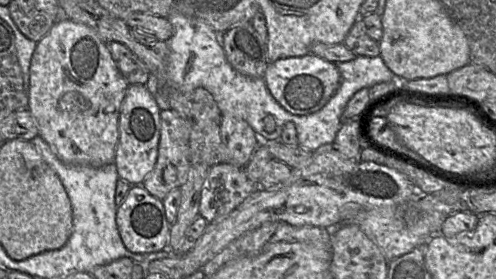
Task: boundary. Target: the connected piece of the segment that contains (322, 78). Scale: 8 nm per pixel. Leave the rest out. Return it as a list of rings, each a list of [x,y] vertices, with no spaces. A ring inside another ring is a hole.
[[[308,53],[271,62],[263,80],[271,95],[286,111],[294,115],[308,115],[320,110],[335,94],[340,73],[335,63]]]

